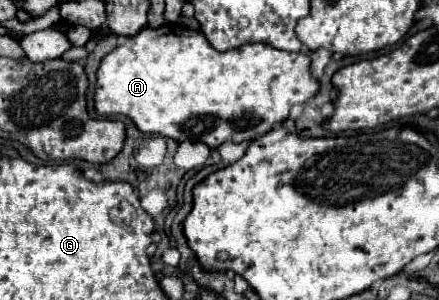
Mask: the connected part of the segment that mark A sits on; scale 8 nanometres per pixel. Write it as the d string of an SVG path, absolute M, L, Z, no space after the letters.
M163 24L159 28L143 28L139 34L131 36L131 38L123 38L117 48L113 48L107 56L101 58L99 68L97 68L97 82L95 82L95 94L93 94L93 102L95 102L95 112L101 116L113 116L113 114L123 114L129 116L133 120L133 124L137 126L139 132L143 134L161 134L165 138L173 138L175 142L183 142L183 140L193 140L193 142L205 142L211 148L217 148L219 144L223 144L225 140L233 140L233 142L243 142L243 140L253 140L261 134L265 134L267 130L271 130L275 124L281 124L287 116L293 104L305 104L307 100L311 100L317 90L319 90L319 82L311 76L309 70L309 56L303 52L283 52L283 50L275 50L271 46L265 44L243 44L237 50L227 50L227 52L219 52L215 50L205 38L203 34L199 34L197 30L191 30L187 26L181 24Z

